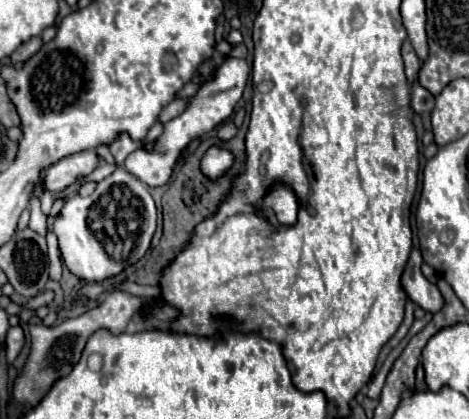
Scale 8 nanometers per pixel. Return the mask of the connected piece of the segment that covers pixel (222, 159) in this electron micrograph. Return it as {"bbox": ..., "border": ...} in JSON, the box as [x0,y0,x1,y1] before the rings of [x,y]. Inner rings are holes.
{"bbox":[199,145,235,181],"border":[[[211,145],[199,161],[199,171],[209,181],[217,181],[231,169],[233,161],[235,161],[235,155],[229,149],[225,149],[223,145]]]}

